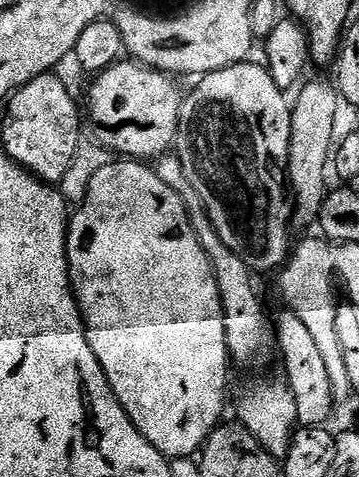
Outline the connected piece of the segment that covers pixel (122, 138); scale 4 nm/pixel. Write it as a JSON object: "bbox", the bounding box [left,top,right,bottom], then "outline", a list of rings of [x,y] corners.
{"bbox":[88,60,183,160],"outline":[[[119,60],[114,63],[113,66],[109,66],[108,69],[102,71],[101,74],[97,75],[93,79],[94,87],[90,90],[90,114],[88,110],[88,126],[94,129],[94,134],[92,134],[93,141],[97,142],[98,145],[103,146],[105,150],[109,150],[111,155],[121,156],[126,160],[150,160],[146,158],[151,158],[151,160],[157,160],[167,153],[166,150],[175,145],[176,139],[178,137],[178,117],[182,111],[182,100],[183,95],[178,94],[178,86],[173,77],[168,74],[162,74],[159,70],[151,70],[149,66],[141,65],[133,60]]]}

